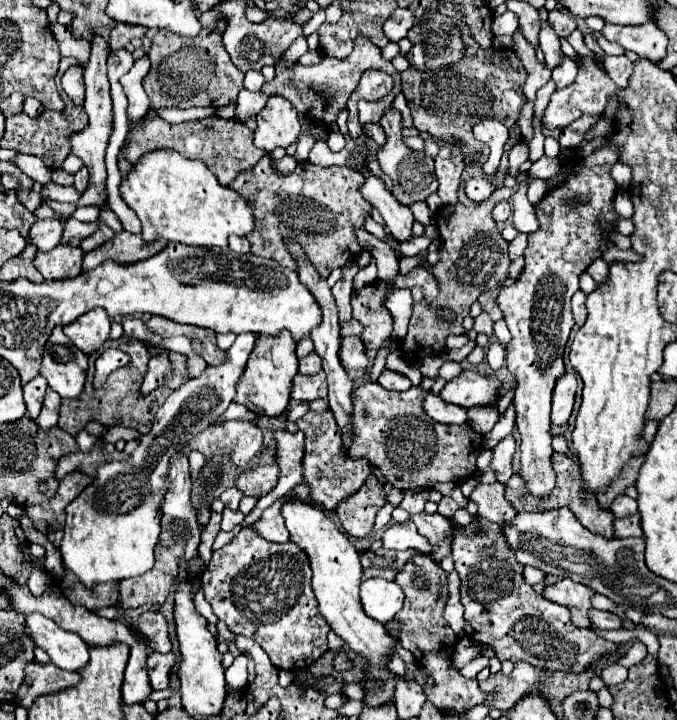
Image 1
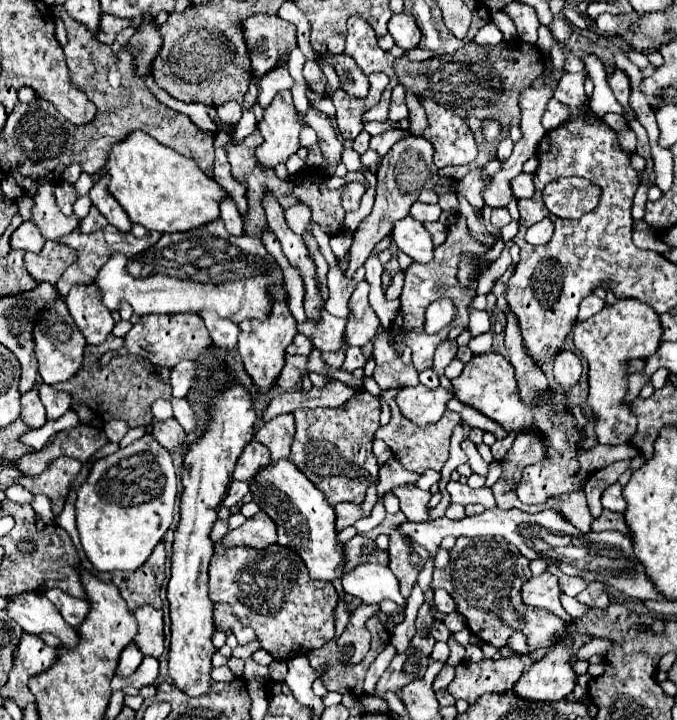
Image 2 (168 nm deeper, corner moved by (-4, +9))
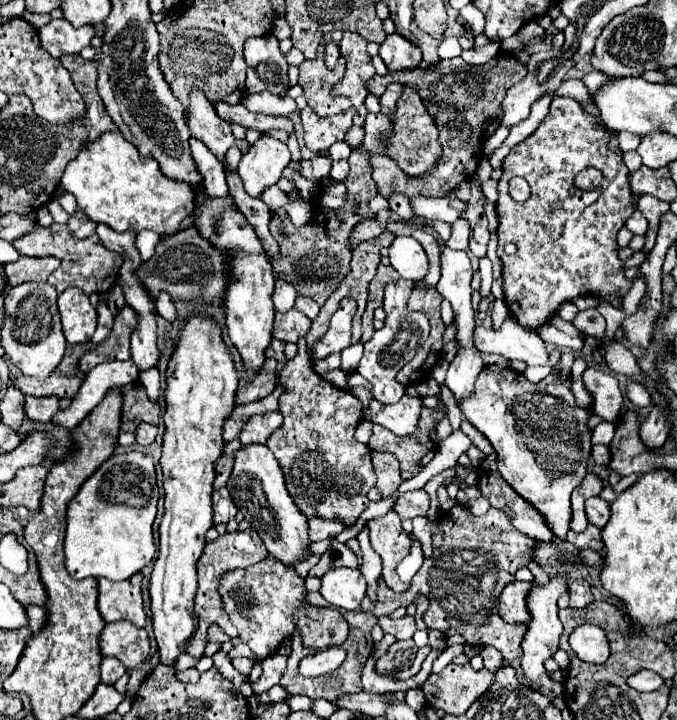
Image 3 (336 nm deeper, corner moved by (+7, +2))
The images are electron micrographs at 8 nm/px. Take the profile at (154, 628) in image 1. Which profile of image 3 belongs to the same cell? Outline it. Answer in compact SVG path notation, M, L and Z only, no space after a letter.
M125 620L105 624L101 632L101 652L119 658L127 670L133 670L145 664L151 654L147 630Z

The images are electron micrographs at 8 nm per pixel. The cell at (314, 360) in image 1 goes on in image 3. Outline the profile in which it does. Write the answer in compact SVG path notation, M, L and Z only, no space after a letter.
M273 340L271 346L269 346L269 350L267 350L265 354L267 354L269 358L275 358L275 360L281 362L281 364L287 362L287 358L285 358L285 342L281 342L281 340Z

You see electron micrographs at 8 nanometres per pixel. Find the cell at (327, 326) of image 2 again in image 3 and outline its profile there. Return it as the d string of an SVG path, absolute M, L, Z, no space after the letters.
M291 308L289 312L281 314L277 312L275 314L275 328L273 328L273 336L277 340L283 340L283 342L297 342L301 336L305 336L307 332L311 330L311 320L297 312L295 308Z

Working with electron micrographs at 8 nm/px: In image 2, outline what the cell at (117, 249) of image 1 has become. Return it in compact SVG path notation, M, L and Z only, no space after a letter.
M106 225L104 229L100 229L100 231L96 231L96 233L88 233L88 235L84 235L84 233L76 227L72 233L68 233L68 237L58 239L58 243L68 245L68 247L76 249L76 253L78 253L78 259L62 273L60 281L56 283L58 293L64 297L64 295L70 291L72 285L78 285L78 283L94 283L96 277L98 277L98 269L104 267L104 263L108 261L108 257L110 257L112 253L122 253L122 255L126 255L126 257L134 257L136 253L142 253L142 251L146 251L148 247L152 247L158 239L160 239L160 233L148 233L148 235L144 235L142 239L136 239L132 233L120 233L120 231L118 231L116 227L112 227L112 225Z

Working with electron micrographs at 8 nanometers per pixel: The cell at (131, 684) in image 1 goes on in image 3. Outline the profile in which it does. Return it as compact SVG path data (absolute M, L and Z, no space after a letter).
M103 658L103 662L101 662L101 682L103 684L115 684L125 672L127 672L127 668L121 664L121 660Z

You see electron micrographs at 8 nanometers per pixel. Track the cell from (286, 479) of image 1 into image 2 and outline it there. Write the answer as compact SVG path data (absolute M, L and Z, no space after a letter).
M292 413L274 417L272 421L264 423L256 433L256 439L270 449L272 461L290 457L292 437L294 437L294 415Z

